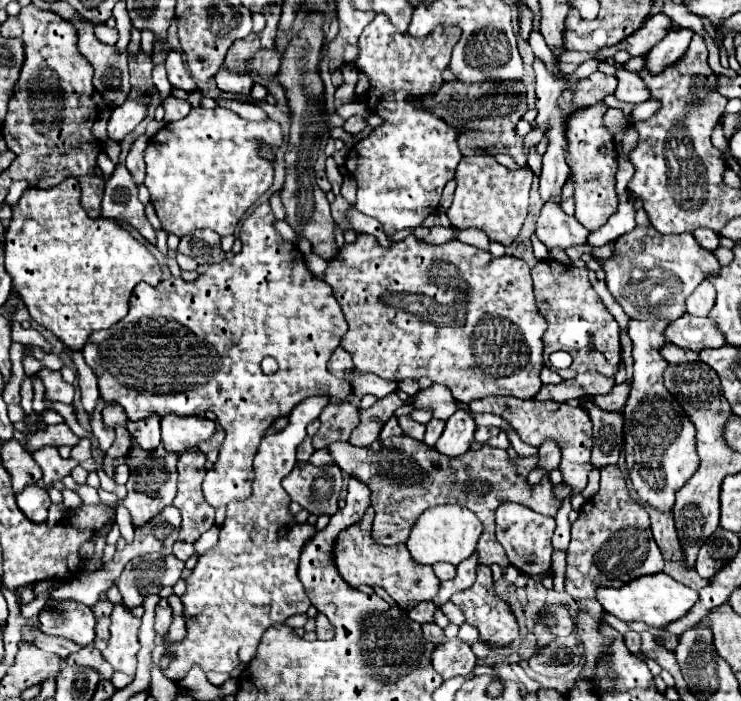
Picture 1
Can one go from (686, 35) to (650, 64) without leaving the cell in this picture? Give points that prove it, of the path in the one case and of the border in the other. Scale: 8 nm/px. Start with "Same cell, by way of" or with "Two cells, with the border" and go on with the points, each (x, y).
Same cell, by way of (654, 59)

